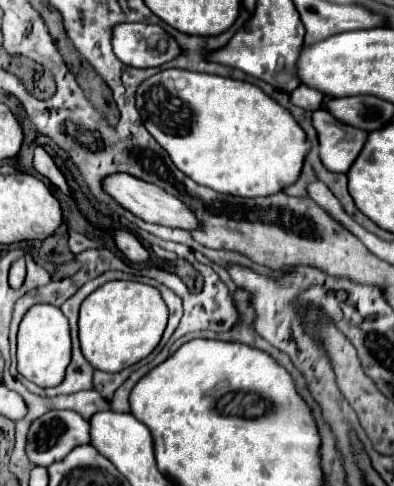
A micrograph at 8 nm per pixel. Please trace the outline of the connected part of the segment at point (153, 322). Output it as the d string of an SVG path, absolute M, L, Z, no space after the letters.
M108 281L90 293L80 307L80 345L92 367L108 373L122 371L148 357L162 339L168 307L160 291L138 281Z

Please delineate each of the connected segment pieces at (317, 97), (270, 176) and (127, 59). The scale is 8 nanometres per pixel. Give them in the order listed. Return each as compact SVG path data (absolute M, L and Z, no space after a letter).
M300 85L296 91L290 93L292 97L292 103L298 105L298 107L304 107L304 109L310 109L310 111L316 111L322 107L322 101L324 101L324 93L308 87L308 85Z
M166 69L138 87L136 107L174 165L198 185L220 193L276 195L298 181L310 151L306 133L292 113L248 81Z
M122 23L114 27L116 57L130 67L160 67L181 52L172 35L158 25Z

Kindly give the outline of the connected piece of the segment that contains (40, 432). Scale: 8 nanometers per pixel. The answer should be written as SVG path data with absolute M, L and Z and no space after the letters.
M48 411L46 415L42 415L40 419L32 423L30 433L28 433L26 453L32 463L48 467L54 461L64 459L74 447L86 445L86 443L90 443L90 421L88 419L84 419L76 411Z

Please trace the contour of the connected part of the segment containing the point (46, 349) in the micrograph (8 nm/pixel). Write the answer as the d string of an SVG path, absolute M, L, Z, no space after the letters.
M36 305L32 307L18 331L18 371L32 383L40 387L56 387L64 381L66 367L72 359L72 343L70 343L70 327L68 319L58 307L52 305Z

